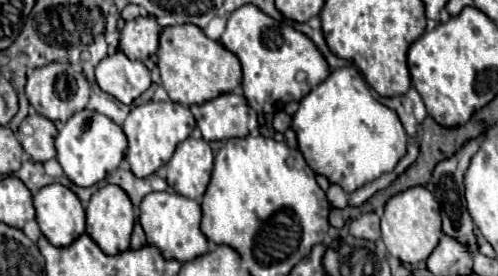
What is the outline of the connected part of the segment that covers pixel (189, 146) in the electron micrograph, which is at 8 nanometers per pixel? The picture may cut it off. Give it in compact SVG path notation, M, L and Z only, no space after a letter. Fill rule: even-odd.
M185 139L167 163L167 183L177 193L199 201L211 179L213 151L203 139Z

